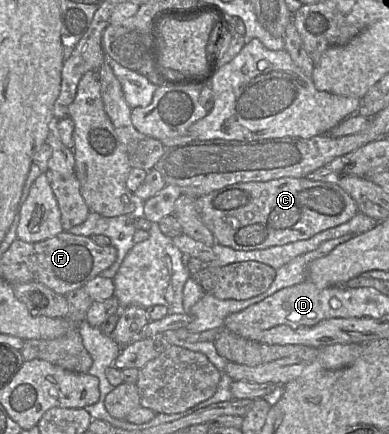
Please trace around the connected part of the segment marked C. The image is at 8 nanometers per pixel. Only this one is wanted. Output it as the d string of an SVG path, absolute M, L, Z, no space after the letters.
M292 177L228 185L197 198L196 202L201 220L214 235L216 243L238 251L263 250L307 240L322 231L348 222L358 212L356 202L339 186Z

